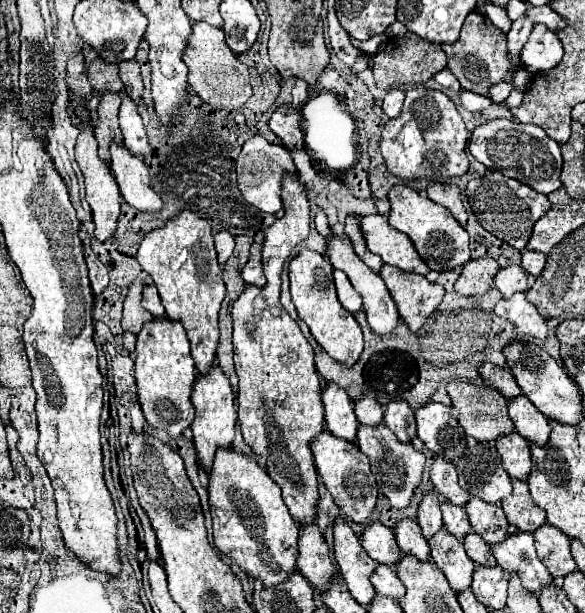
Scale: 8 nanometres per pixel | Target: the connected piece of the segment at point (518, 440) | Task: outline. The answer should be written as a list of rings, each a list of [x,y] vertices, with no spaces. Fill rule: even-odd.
[[[519,433],[499,437],[497,451],[499,451],[499,455],[503,459],[503,467],[511,479],[525,481],[529,477],[529,473],[531,473],[529,443]]]

